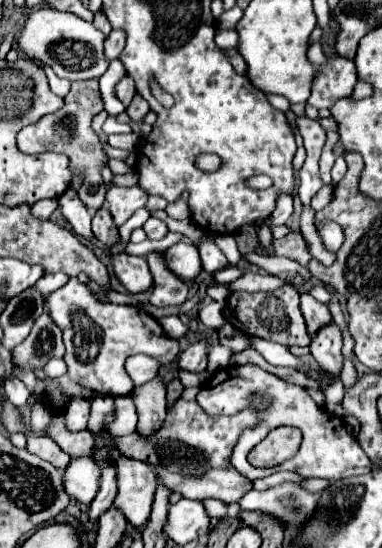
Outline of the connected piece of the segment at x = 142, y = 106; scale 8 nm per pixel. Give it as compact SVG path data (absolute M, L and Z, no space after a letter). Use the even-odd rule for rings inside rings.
M138 93L134 95L134 99L132 99L130 107L126 109L126 113L128 113L128 117L130 117L132 121L142 121L142 119L144 119L144 115L146 115L148 111L150 111L148 101L144 101L144 97L140 97Z

